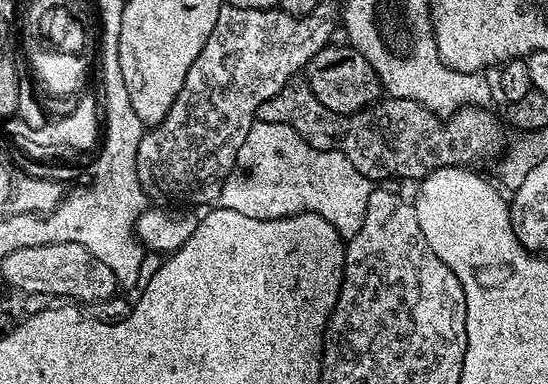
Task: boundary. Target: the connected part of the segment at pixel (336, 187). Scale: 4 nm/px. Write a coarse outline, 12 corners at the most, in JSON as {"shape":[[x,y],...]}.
{"shape":[[254,123],[219,205],[314,213],[342,239],[375,188],[332,149]]}

